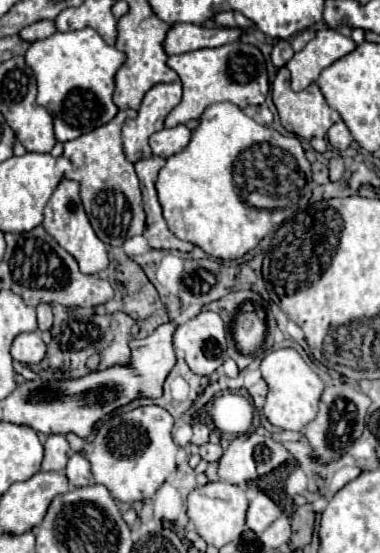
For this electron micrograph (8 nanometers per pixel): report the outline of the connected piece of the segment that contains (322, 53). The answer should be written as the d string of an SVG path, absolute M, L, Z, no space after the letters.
M336 29L318 31L316 37L286 65L292 73L292 89L302 91L310 83L316 83L322 69L330 67L340 57L352 53L356 47L358 45L350 37L342 35Z

